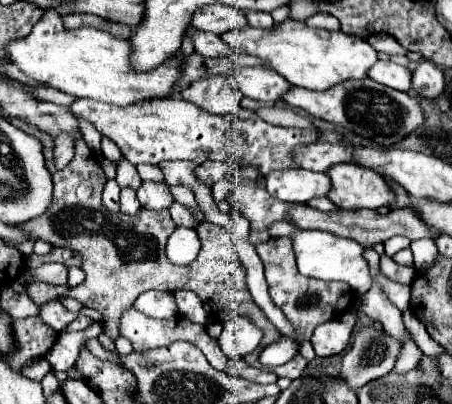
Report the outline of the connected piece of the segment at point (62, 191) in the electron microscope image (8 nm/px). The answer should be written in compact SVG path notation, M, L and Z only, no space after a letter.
M28 125L26 133L32 137L36 135L44 145L46 167L54 179L54 201L42 217L24 223L22 229L28 231L34 239L42 239L54 247L72 249L82 255L81 268L86 278L82 284L70 288L68 296L82 302L84 307L102 313L102 329L114 341L118 337L118 313L128 309L140 293L150 289L184 289L184 273L188 273L188 269L180 269L178 265L168 263L164 253L166 241L176 231L176 225L166 209L140 209L136 217L108 215L100 203L106 177L88 145L80 139L76 143L74 159L68 163L68 167L58 171L52 163L52 139L46 133L38 133L36 127Z

